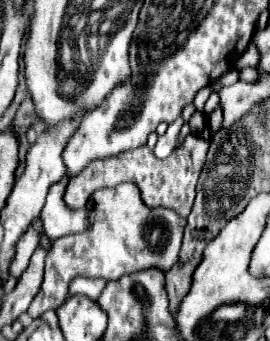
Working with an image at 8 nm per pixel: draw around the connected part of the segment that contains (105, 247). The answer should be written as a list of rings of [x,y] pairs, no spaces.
[[[134,184],[98,190],[88,202],[86,212],[90,220],[86,232],[54,240],[46,260],[42,286],[28,310],[32,318],[42,316],[46,310],[60,308],[66,300],[68,284],[76,276],[118,280],[124,274],[140,272],[144,268],[160,268],[162,272],[168,272],[178,262],[186,220],[168,208],[146,208]]]

